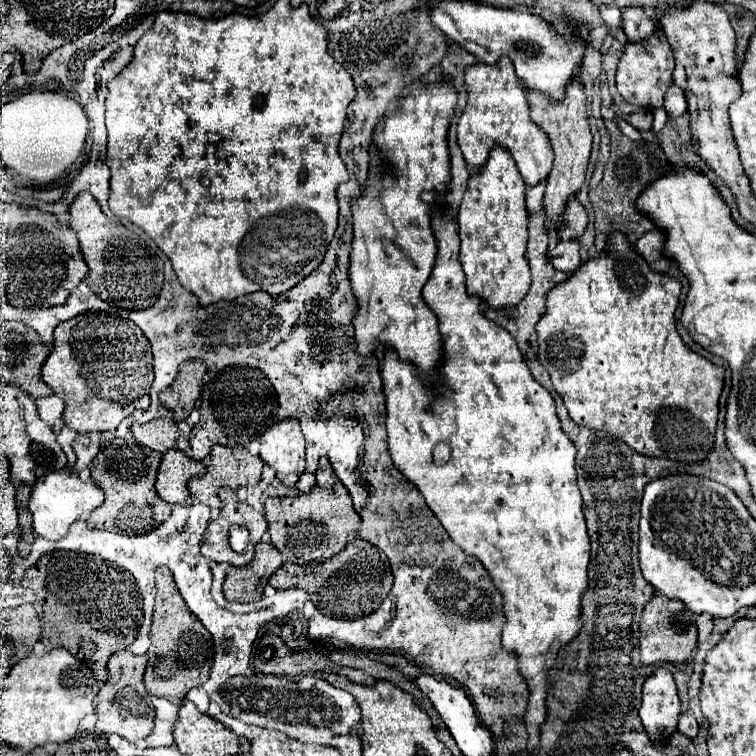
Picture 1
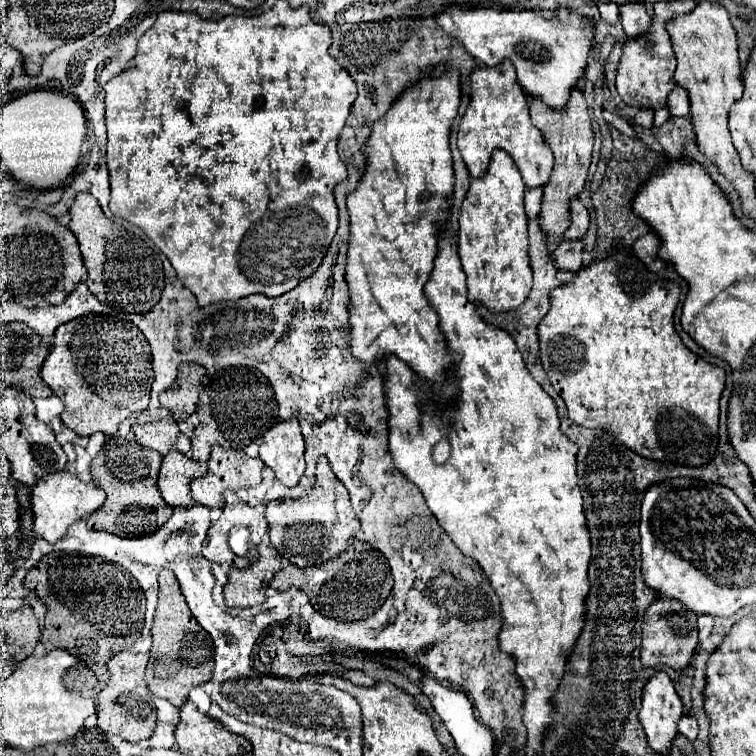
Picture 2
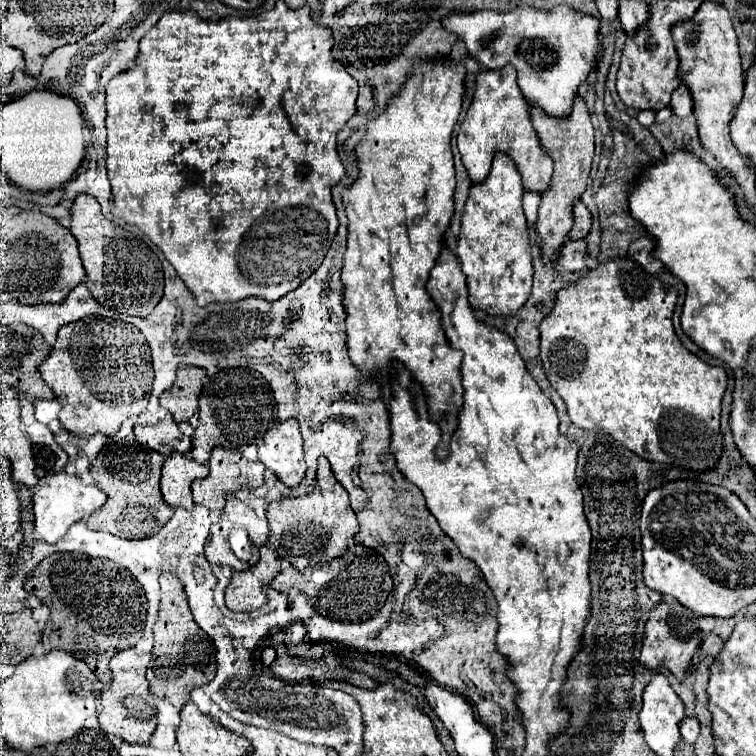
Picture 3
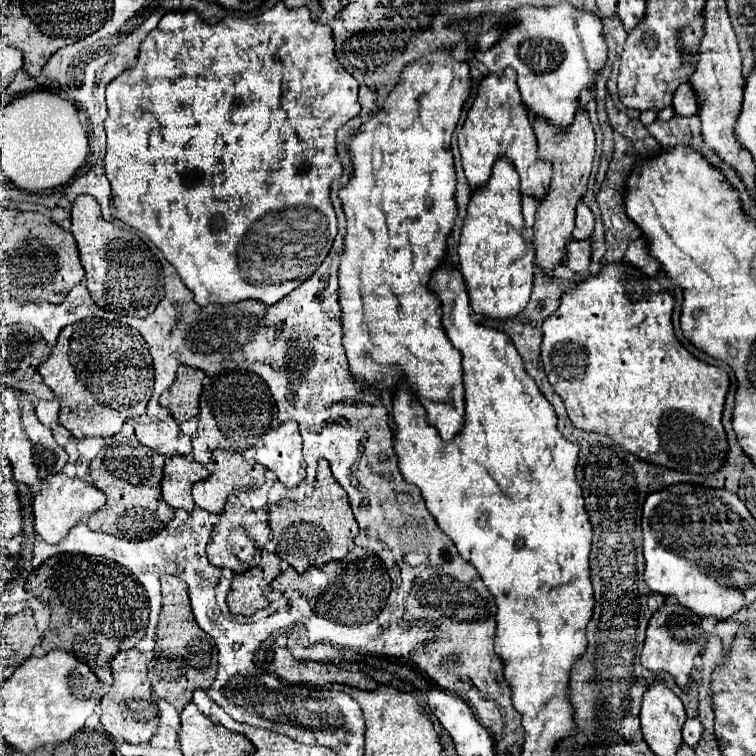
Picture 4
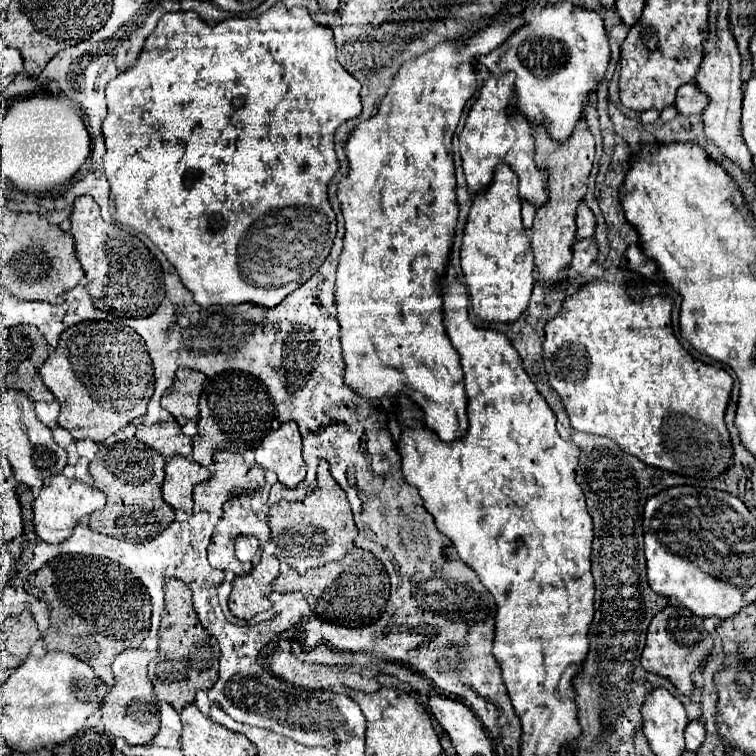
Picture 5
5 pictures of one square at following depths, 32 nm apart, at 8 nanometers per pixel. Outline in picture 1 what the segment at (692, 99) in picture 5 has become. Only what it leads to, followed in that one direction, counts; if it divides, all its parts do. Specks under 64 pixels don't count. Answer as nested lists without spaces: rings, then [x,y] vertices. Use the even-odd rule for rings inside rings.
[[[670,86],[668,92],[664,94],[664,108],[668,112],[668,118],[678,118],[682,114],[686,114],[686,96],[678,86]]]

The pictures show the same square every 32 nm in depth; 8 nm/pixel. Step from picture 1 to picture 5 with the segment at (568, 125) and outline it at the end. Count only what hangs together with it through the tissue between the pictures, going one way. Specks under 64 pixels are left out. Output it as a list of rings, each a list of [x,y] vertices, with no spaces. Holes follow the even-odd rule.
[[[580,118],[580,124],[576,124],[576,132],[564,140],[564,144],[556,144],[544,128],[534,128],[536,138],[536,164],[550,170],[548,176],[548,204],[544,208],[536,210],[534,226],[532,226],[532,250],[534,250],[534,266],[536,266],[536,278],[542,282],[560,282],[558,270],[568,268],[572,252],[570,246],[576,242],[574,238],[574,216],[580,200],[586,194],[588,176],[592,170],[594,160],[594,136],[586,124],[584,118]]]

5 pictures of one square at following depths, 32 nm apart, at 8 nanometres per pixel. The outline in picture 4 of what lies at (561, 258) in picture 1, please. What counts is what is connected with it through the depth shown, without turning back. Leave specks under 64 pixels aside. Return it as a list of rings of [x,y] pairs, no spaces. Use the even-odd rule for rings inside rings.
[[[572,240],[572,244],[568,244],[568,260],[564,260],[564,266],[572,272],[584,272],[590,254],[590,240]]]

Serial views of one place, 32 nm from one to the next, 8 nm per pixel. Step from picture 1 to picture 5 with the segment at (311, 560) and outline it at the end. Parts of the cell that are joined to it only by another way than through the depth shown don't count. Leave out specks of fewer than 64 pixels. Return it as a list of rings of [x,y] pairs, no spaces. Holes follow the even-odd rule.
[[[322,460],[320,466],[316,466],[316,473],[317,467],[318,476],[314,476],[314,480],[306,480],[305,477],[296,489],[293,491],[288,489],[291,500],[289,497],[280,500],[278,504],[272,504],[268,510],[266,504],[271,488],[279,482],[276,474],[271,471],[266,471],[265,485],[260,490],[231,498],[236,498],[237,503],[240,504],[239,508],[244,510],[246,514],[250,512],[268,524],[272,530],[272,542],[276,544],[274,556],[282,558],[282,562],[296,568],[298,572],[306,572],[308,568],[324,566],[332,560],[342,560],[348,552],[348,544],[354,542],[356,530],[358,530],[354,524],[354,516],[352,516],[352,510],[350,510],[350,504],[346,500],[344,490],[332,480],[332,474],[328,472],[328,462]],[[303,497],[304,500],[302,500]],[[312,498],[322,498],[322,500],[312,500]],[[300,500],[302,502],[294,502]]]

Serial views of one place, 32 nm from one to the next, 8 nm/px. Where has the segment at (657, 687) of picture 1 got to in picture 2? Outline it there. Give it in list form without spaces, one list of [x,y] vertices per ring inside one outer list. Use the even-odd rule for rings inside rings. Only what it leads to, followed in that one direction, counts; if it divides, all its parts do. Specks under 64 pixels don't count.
[[[660,670],[642,690],[640,722],[644,726],[648,744],[662,754],[670,752],[672,740],[678,734],[678,720],[682,716],[682,702],[676,694],[672,678]]]

